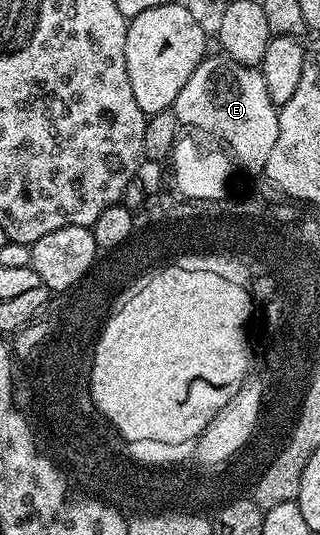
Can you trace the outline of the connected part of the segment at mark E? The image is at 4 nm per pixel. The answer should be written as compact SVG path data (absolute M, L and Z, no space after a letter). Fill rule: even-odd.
M225 57L203 59L202 64L192 73L192 77L188 77L188 85L180 89L180 97L176 97L172 110L183 128L193 129L198 133L201 133L200 131L214 133L216 138L223 139L225 142L223 144L228 149L246 149L246 160L241 166L254 170L254 173L265 168L268 153L272 153L272 145L276 145L279 108L272 101L272 97L268 97L268 85L264 85L264 77L258 67L245 67L244 64Z

